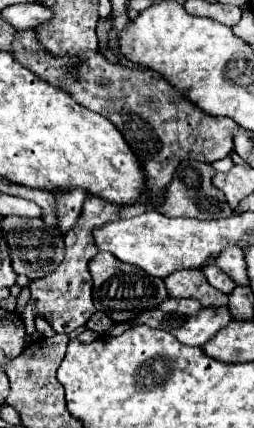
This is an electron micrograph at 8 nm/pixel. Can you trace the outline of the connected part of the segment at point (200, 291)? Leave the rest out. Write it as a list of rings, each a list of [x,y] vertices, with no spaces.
[[[200,269],[174,271],[172,275],[168,275],[168,277],[164,279],[164,283],[166,283],[166,289],[168,289],[170,297],[194,297],[194,299],[200,299],[202,305],[226,305],[226,303],[228,303],[228,301],[226,301],[226,295],[224,295],[222,291],[214,289],[214,287],[206,281],[206,277],[204,277],[204,273],[202,273]]]

